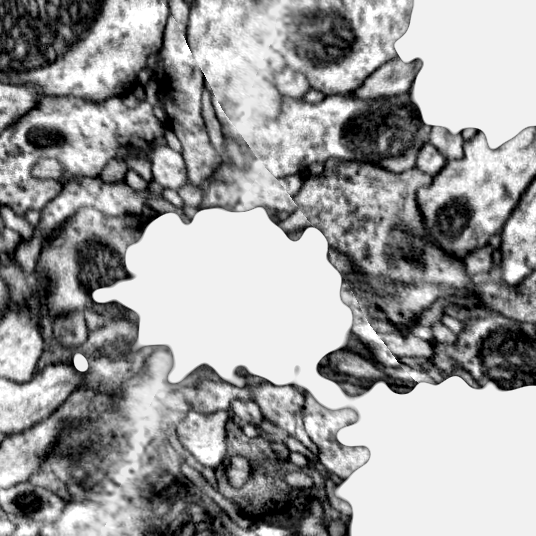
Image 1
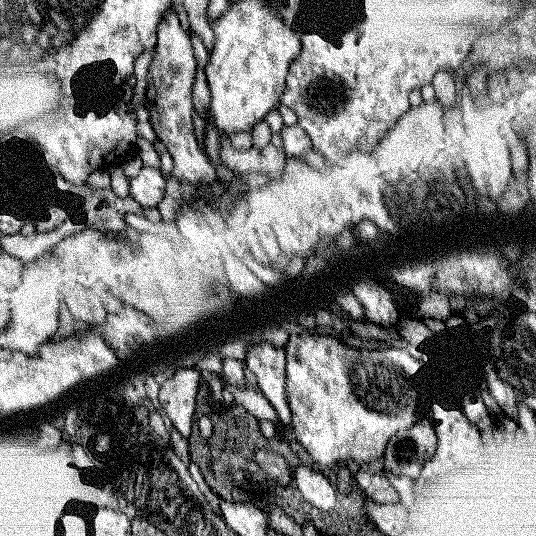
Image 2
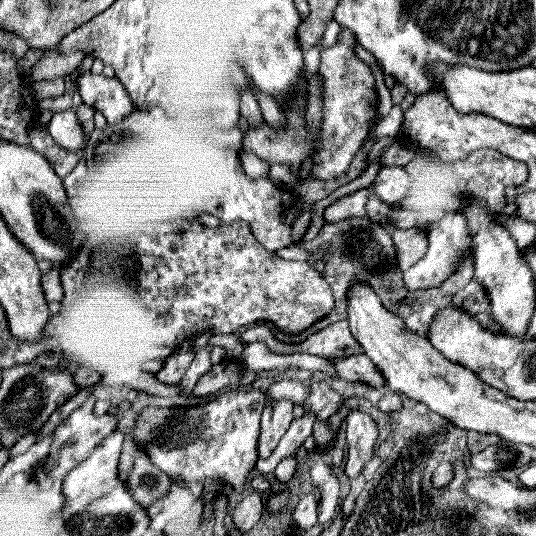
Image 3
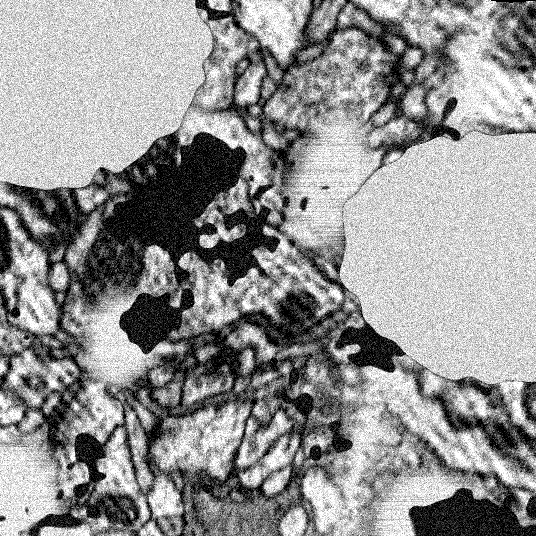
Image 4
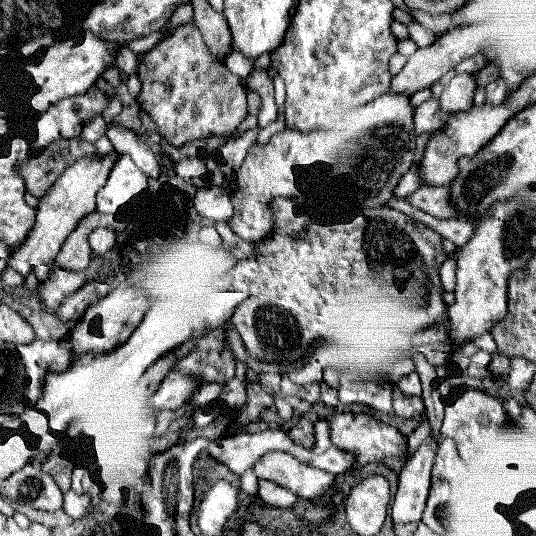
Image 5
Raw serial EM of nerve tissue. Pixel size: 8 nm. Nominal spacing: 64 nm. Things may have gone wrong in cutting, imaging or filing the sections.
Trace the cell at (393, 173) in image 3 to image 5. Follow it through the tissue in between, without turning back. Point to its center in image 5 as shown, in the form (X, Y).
(126, 188)

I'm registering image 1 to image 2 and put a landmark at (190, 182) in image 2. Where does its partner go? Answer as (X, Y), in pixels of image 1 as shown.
(205, 173)

